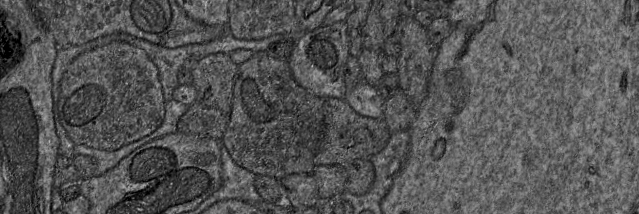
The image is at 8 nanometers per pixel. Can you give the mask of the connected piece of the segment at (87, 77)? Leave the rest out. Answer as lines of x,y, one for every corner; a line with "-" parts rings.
114,41
94,48
74,59
61,81
59,119
75,144
103,150
118,150
153,133
163,122
166,101
159,72
148,54
129,43

